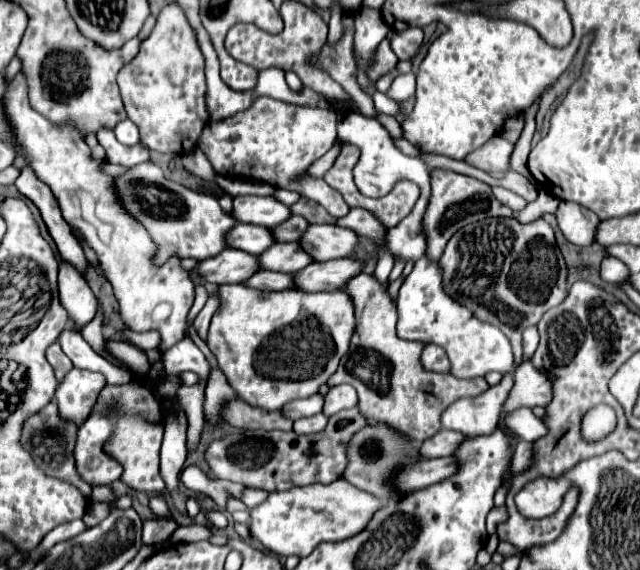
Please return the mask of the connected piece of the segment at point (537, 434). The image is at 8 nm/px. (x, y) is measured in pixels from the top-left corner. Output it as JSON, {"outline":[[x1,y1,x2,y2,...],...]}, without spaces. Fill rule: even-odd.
{"outline":[[521,407,517,411,511,411,509,415,505,415,505,425,511,427,513,431,517,431,517,435,521,435,521,439,525,441,539,441,541,437,545,437,549,433,549,427,539,421,531,409]]}

